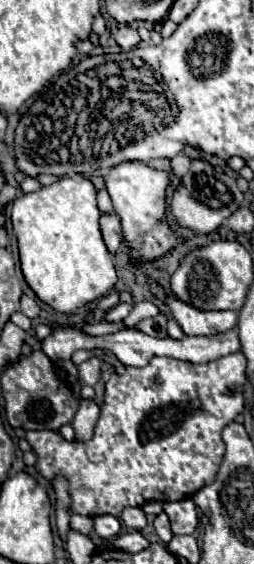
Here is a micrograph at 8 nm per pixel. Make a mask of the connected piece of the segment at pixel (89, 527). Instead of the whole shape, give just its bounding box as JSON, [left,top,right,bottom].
[71,515,93,535]

